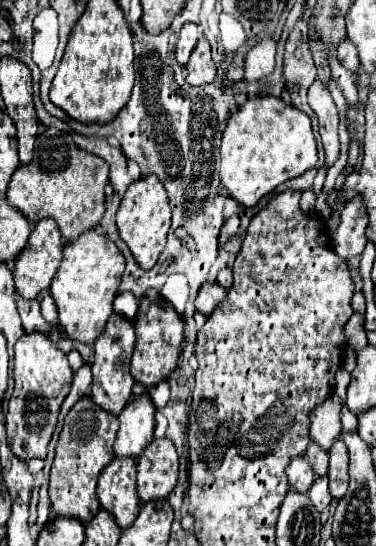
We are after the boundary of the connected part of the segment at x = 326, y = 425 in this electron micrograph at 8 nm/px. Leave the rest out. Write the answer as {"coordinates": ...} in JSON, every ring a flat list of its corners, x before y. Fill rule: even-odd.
{"coordinates":[[332,392,330,398,326,398,310,412,310,438,324,450,328,450,334,440,340,438,340,408,342,400]]}

